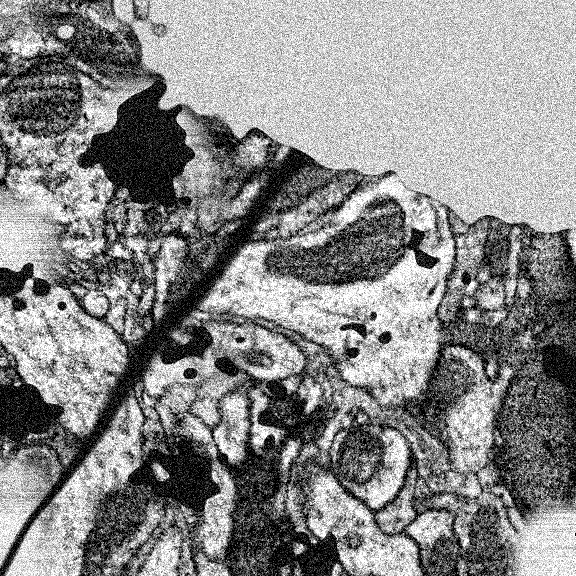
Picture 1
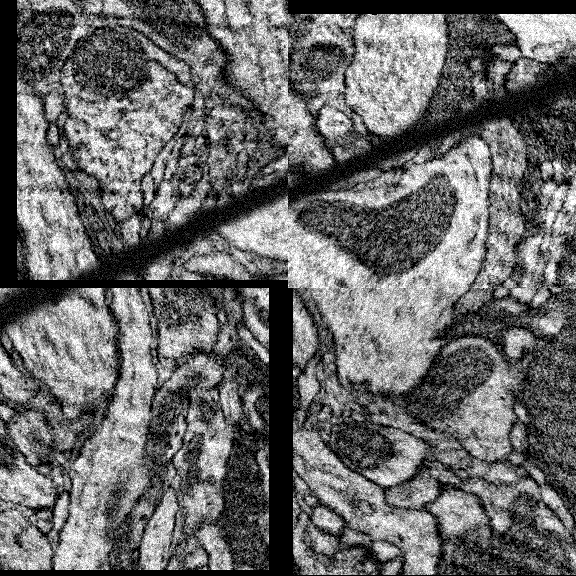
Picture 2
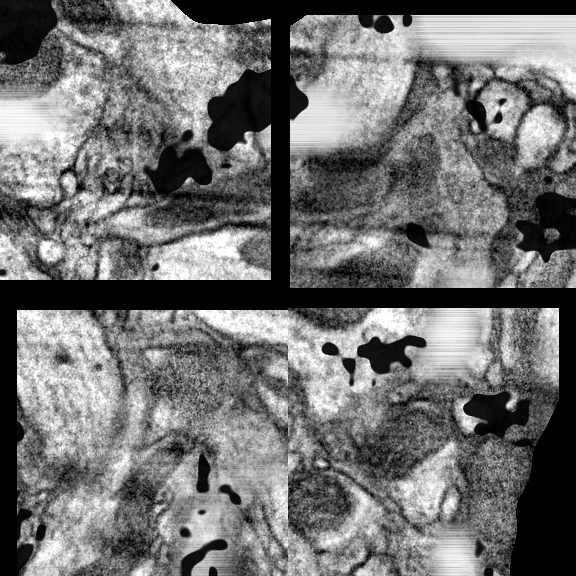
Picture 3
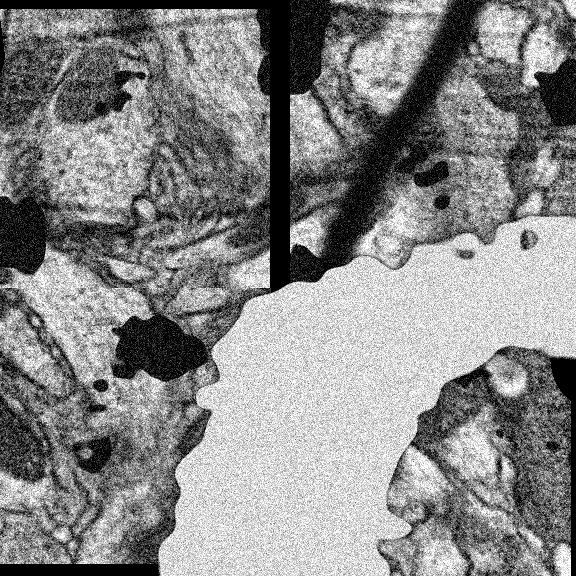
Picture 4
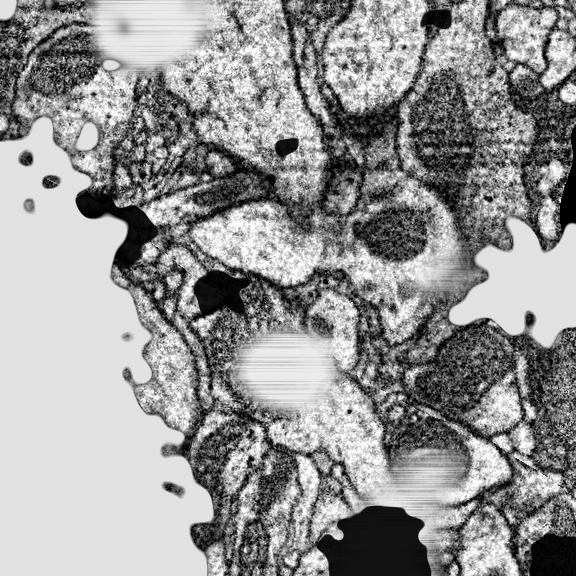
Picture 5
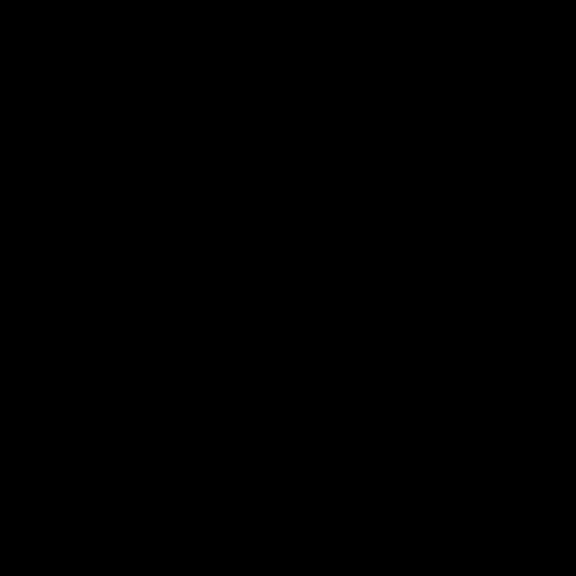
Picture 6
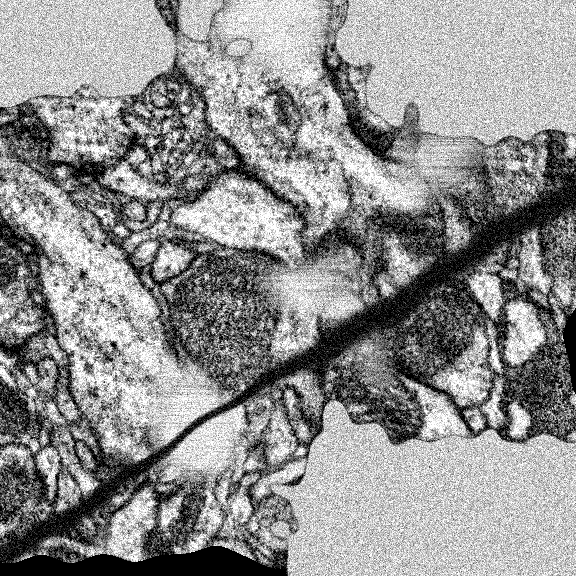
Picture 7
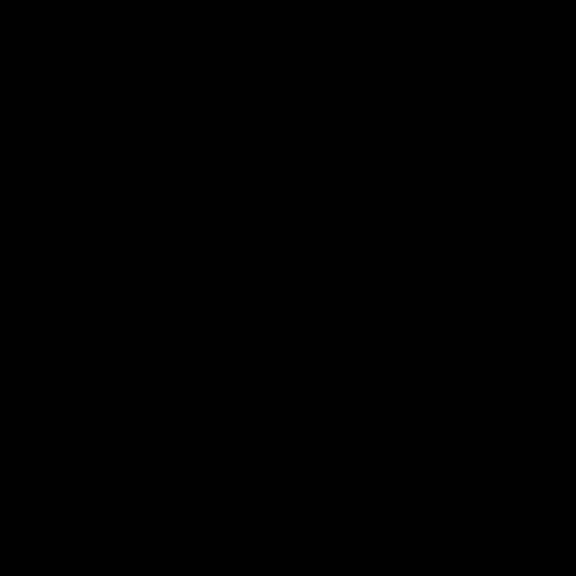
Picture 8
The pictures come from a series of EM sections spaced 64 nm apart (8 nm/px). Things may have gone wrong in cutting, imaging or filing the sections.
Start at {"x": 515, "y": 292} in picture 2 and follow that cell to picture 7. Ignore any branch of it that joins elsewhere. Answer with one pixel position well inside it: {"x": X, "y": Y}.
{"x": 534, "y": 273}

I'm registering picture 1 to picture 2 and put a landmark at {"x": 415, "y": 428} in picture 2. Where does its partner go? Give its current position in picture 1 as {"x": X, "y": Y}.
{"x": 411, "y": 434}

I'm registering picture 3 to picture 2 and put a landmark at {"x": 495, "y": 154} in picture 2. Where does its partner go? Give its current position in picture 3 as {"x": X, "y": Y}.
{"x": 474, "y": 215}

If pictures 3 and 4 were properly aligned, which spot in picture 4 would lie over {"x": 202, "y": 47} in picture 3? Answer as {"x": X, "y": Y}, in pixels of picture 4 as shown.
{"x": 223, "y": 38}

